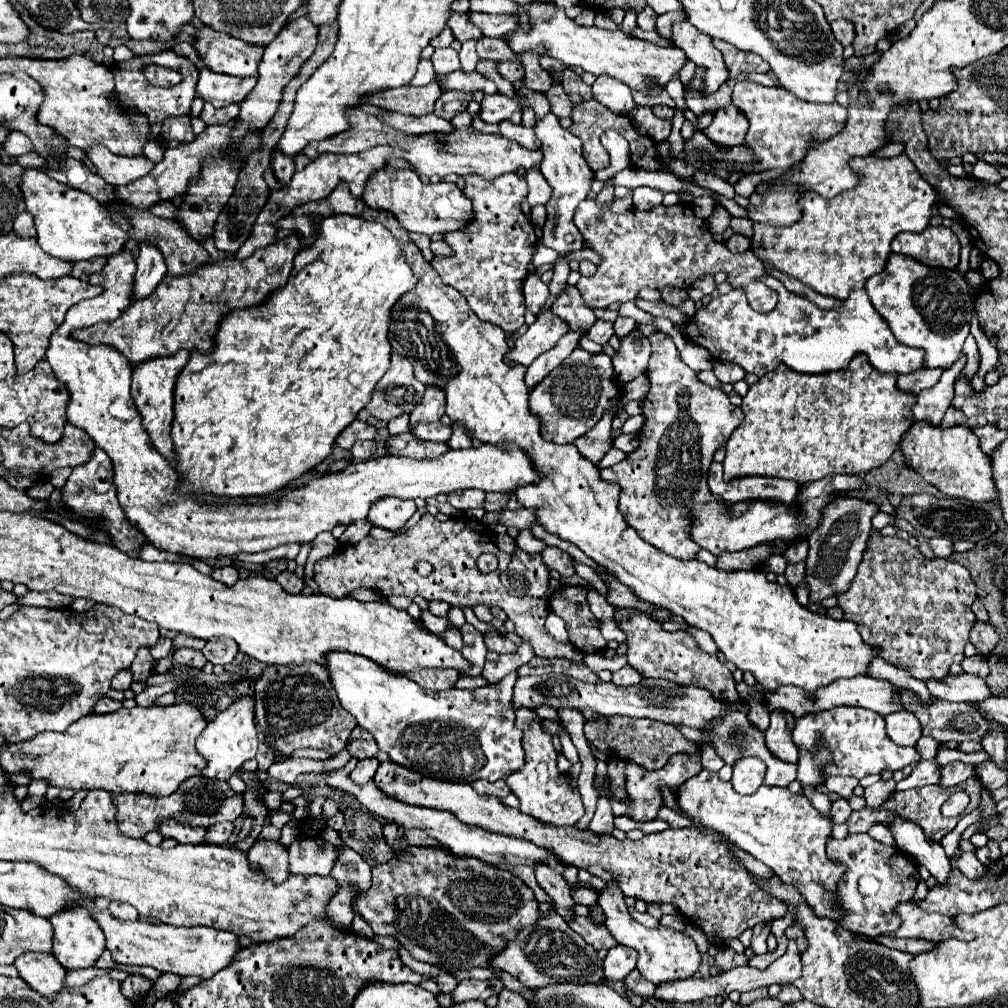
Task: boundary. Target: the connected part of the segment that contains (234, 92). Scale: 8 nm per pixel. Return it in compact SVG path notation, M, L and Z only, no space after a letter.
M203 68L197 82L197 94L203 98L203 102L213 104L215 108L223 108L233 102L239 104L253 90L255 84L255 78L239 78Z

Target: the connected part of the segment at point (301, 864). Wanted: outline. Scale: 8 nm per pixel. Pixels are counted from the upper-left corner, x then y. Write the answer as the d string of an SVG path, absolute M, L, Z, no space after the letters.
M299 836L289 848L289 864L291 864L289 872L303 876L311 876L311 874L329 876L337 862L339 852L341 848L329 842L321 848L313 838L309 840L307 836Z

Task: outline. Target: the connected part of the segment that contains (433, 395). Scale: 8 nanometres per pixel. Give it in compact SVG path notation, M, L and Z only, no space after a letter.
M427 388L423 400L415 406L411 416L411 426L419 422L437 422L445 414L445 392L439 392L439 388Z

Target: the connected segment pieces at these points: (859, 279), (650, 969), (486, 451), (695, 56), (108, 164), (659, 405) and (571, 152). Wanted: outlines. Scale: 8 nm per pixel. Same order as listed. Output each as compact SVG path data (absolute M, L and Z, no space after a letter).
M899 154L895 158L851 158L851 170L859 176L859 186L841 192L835 198L823 198L815 192L805 192L799 200L803 218L793 226L753 224L751 250L761 260L771 264L815 292L845 300L851 290L863 288L865 280L883 272L891 252L891 240L905 230L921 232L931 218L931 206L937 194L917 172L915 164Z
M615 880L607 882L607 888L601 890L599 896L599 906L605 912L605 926L611 932L611 936L623 944L623 946L631 946L637 950L639 960L637 960L637 970L653 984L663 984L663 982L675 982L675 980L685 980L697 974L699 964L701 964L701 954L697 950L697 944L685 936L683 932L671 930L667 926L659 926L655 930L645 928L643 924L635 922L631 918L631 914L627 912L627 906L623 902L623 892L619 888L619 884Z
M123 248L121 252L115 252L107 256L107 264L103 266L101 272L95 272L89 276L91 284L101 284L105 288L103 294L83 300L75 306L69 308L65 322L53 332L51 344L47 348L47 362L51 364L55 376L67 386L71 394L71 402L67 408L67 418L71 424L83 428L99 448L107 452L107 456L113 462L113 482L117 486L117 496L119 504L125 510L125 516L133 526L137 526L147 540L167 552L175 554L185 554L193 558L219 558L219 556L233 556L239 552L261 552L269 548L277 548L281 544L291 544L291 542L311 542L317 534L325 530L333 530L337 524L351 524L359 518L367 518L369 506L383 498L383 496L397 496L397 498L421 498L427 500L429 496L437 496L441 492L449 494L459 488L481 488L485 492L513 492L517 486L535 482L539 476L533 470L531 462L523 454L523 450L515 448L513 444L503 444L503 446L491 446L491 444L481 444L479 448L467 448L467 450L449 450L443 454L439 460L415 460L415 458L405 458L405 456L383 456L383 458L371 458L367 462L351 462L349 468L343 472L333 472L323 478L311 480L309 484L289 490L283 500L271 502L271 504L223 504L223 506L209 506L209 504L197 504L195 496L179 496L177 494L177 470L171 468L169 460L165 460L151 444L147 432L141 426L141 415L131 397L131 364L129 360L113 346L105 344L85 344L81 340L75 340L71 332L75 328L83 326L93 326L97 322L113 322L123 314L125 308L131 306L133 300L133 278L137 272L137 262L131 250Z
M687 20L673 24L673 42L679 46L687 58L691 58L697 66L705 66L705 84L707 84L707 94L715 92L725 80L727 80L727 68L723 64L723 56L719 50L713 46L713 40L699 32L695 26L691 26Z
M89 148L87 156L97 168L97 176L101 176L111 186L129 184L131 180L145 176L155 166L145 156L117 156L107 152L107 148Z
M655 332L649 336L653 354L647 368L647 378L651 382L651 390L643 400L643 416L645 424L641 428L641 444L635 452L627 454L623 462L603 468L601 478L607 482L615 482L621 486L621 498L619 498L619 510L623 512L629 526L633 526L639 536L653 544L655 548L663 550L665 554L671 554L675 558L691 560L699 552L699 544L691 538L691 510L697 504L705 502L717 502L723 504L721 496L711 494L707 486L707 470L713 462L715 450L723 448L731 436L731 432L741 424L743 410L733 406L729 402L729 396L723 390L709 388L697 378L697 372L691 370L683 360L681 354L673 342L671 336L663 332Z
M553 112L539 118L535 122L533 130L535 130L537 140L541 142L541 152L545 156L541 162L541 174L553 188L553 196L545 204L547 222L543 224L541 244L557 250L559 254L579 250L579 248L583 248L583 236L573 224L573 214L575 214L577 204L581 200L585 200L585 196L589 194L591 182L593 182L593 172L581 154L581 140L577 136L571 136L571 132L559 124L559 118Z

